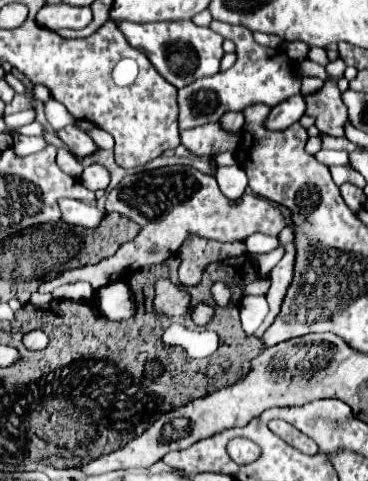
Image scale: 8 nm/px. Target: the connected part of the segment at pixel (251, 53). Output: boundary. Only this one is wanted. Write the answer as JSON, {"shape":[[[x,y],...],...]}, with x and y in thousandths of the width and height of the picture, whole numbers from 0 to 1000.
{"shape":[[[579,44],[568,56],[639,89],[644,127],[628,143],[601,148],[579,160],[552,160],[481,189],[481,202],[486,202],[481,256],[492,272],[524,268],[530,260],[595,252],[617,231],[660,231],[666,222],[693,218],[693,214],[747,222],[753,214],[818,189],[818,168],[791,156],[791,127],[774,114],[774,106],[698,94],[688,85],[688,69],[655,52],[617,52],[601,44]]]}

